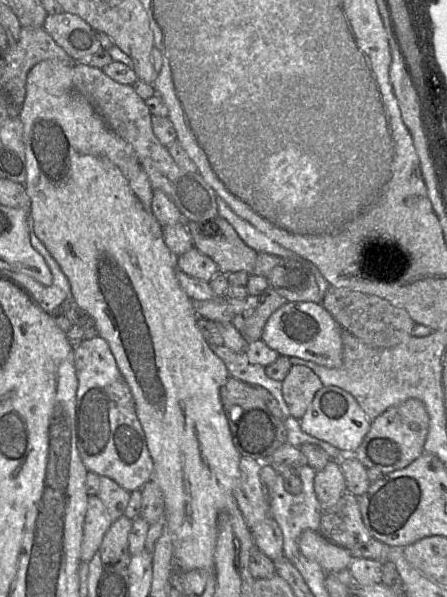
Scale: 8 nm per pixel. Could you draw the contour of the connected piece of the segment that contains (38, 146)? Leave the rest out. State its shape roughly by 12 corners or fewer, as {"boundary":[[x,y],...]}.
{"boundary":[[28,72],[30,229],[129,385],[178,573],[214,571],[230,377],[129,143]]}

